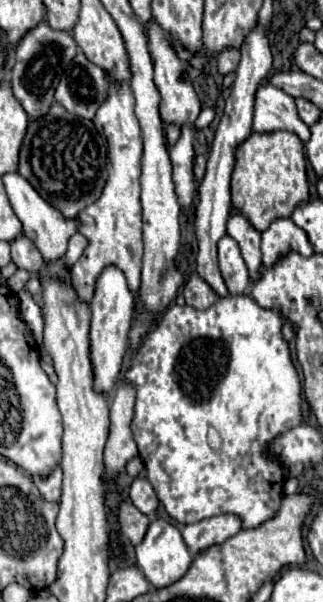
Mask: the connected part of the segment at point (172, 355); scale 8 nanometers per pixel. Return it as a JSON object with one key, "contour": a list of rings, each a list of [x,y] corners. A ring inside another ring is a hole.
{"contour":[[[228,295],[224,299],[218,299],[206,311],[196,311],[196,309],[192,309],[188,305],[178,307],[174,303],[172,307],[166,309],[166,313],[162,315],[160,323],[144,337],[142,345],[134,353],[132,365],[130,365],[128,373],[124,375],[126,381],[136,385],[136,397],[138,397],[136,399],[136,407],[134,407],[132,433],[134,433],[134,441],[138,443],[140,457],[142,457],[142,461],[146,465],[146,479],[152,483],[160,503],[164,505],[166,513],[174,521],[178,521],[178,523],[196,523],[198,519],[206,519],[206,517],[214,517],[214,515],[222,515],[222,513],[232,513],[232,515],[236,515],[242,521],[242,529],[256,529],[262,523],[266,523],[268,519],[276,517],[276,513],[280,509],[280,503],[282,503],[286,469],[274,457],[270,457],[266,451],[268,451],[268,445],[272,443],[272,439],[276,439],[278,435],[282,435],[288,429],[298,427],[302,423],[302,409],[300,409],[302,385],[300,385],[300,377],[296,373],[296,367],[294,367],[294,363],[290,359],[288,343],[282,339],[280,329],[282,329],[282,317],[276,311],[262,309],[248,295]],[[210,429],[218,429],[220,437],[224,439],[224,449],[220,453],[214,453],[208,447],[206,435],[208,435]]]}

